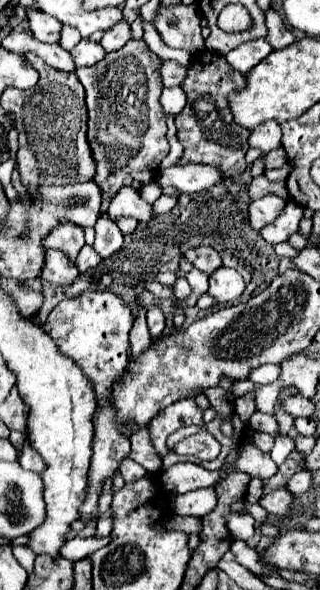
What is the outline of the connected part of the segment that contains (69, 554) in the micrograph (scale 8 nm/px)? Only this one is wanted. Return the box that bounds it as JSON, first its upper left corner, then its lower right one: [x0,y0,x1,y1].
[60,537,110,561]

